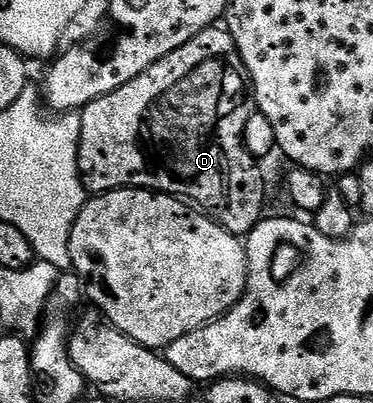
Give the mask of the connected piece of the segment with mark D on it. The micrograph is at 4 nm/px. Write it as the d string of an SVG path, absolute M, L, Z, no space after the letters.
M224 26L204 28L191 38L191 42L159 58L159 62L139 74L139 78L131 78L127 86L119 86L119 90L92 100L87 107L80 109L81 137L77 161L81 180L93 194L113 192L117 188L147 188L150 192L176 196L192 202L232 236L248 237L250 230L263 219L264 212L261 211L265 208L265 180L257 169L258 161L245 145L245 127L250 111L245 67L235 46L235 38L231 38Z

